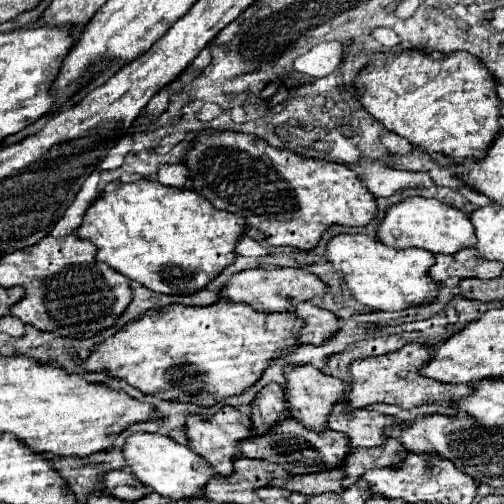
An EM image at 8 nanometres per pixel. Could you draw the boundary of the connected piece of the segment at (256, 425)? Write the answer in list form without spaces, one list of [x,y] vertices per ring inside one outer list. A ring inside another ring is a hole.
[[[270,383],[266,385],[256,399],[250,405],[250,419],[252,419],[252,429],[268,431],[268,427],[280,419],[288,417],[288,405],[284,403],[284,393],[282,385]]]

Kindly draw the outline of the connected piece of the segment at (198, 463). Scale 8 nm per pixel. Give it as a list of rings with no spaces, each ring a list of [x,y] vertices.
[[[134,433],[126,439],[122,447],[122,455],[126,461],[128,471],[144,485],[148,485],[158,495],[170,497],[170,499],[182,499],[182,497],[196,497],[200,495],[202,487],[216,475],[216,471],[196,453],[192,453],[186,445],[176,443],[170,437],[164,437],[160,433]]]

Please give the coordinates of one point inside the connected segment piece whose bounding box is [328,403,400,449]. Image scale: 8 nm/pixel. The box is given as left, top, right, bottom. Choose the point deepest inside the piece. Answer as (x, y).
(363, 427)

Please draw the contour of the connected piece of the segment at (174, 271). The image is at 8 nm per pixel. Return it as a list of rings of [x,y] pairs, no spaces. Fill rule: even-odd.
[[[152,179],[132,183],[116,183],[118,189],[104,191],[84,213],[80,227],[74,231],[80,239],[90,239],[96,245],[96,259],[110,265],[124,277],[156,291],[170,295],[190,295],[212,281],[226,265],[234,261],[234,247],[244,231],[244,219],[214,209],[204,197],[190,189],[166,187]]]

